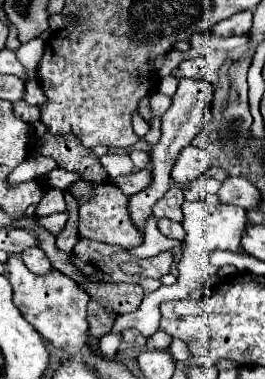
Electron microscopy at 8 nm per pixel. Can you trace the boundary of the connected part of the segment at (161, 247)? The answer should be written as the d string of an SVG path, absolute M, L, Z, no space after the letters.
M150 216L148 222L146 222L146 232L144 232L144 242L142 242L142 246L132 248L130 252L140 258L140 256L156 256L156 254L160 254L160 252L164 252L164 250L170 250L172 248L182 249L182 247L182 242L166 240L166 238L156 230L156 220L154 220L154 216Z

